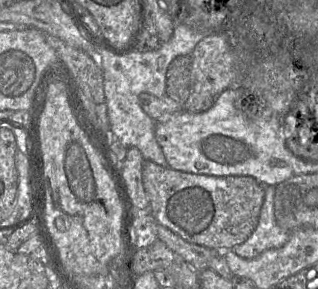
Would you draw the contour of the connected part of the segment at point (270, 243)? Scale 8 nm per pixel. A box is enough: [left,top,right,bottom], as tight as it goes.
[232,186,290,259]

